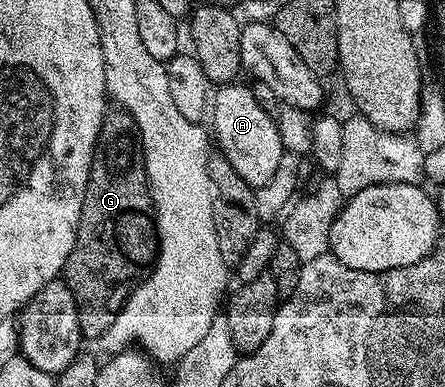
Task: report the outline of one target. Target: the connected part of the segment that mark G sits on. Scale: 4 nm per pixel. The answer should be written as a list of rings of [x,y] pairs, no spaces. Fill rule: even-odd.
[[[110,111],[102,119],[98,145],[94,149],[84,207],[76,231],[76,243],[68,255],[61,276],[76,299],[83,338],[101,339],[104,331],[116,323],[116,315],[126,305],[135,289],[150,276],[158,255],[158,231],[152,216],[150,187],[146,184],[146,164],[142,161],[139,142],[136,140],[134,120],[124,111]]]

